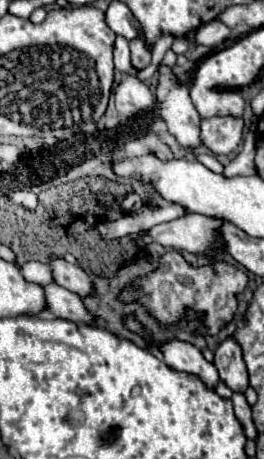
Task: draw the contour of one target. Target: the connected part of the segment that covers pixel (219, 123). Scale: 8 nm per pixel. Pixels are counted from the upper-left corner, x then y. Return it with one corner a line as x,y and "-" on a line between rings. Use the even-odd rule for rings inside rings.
216,115
200,119
200,139
202,145
208,147
214,155
232,153
240,141
244,131
244,119
232,115

